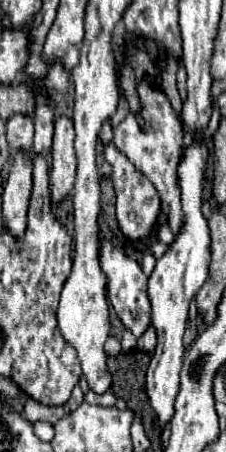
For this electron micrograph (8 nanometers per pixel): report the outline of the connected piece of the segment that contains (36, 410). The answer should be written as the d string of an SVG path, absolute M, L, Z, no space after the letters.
M31 398L27 399L22 414L27 421L35 423L36 421L47 421L51 424L55 424L59 421L59 417L65 415L62 406L47 406L37 401L31 401Z

